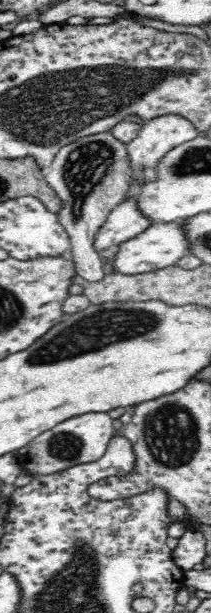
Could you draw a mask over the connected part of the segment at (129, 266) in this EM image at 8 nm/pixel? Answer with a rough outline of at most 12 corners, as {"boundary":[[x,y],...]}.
{"boundary":[[179,222],[153,224],[114,249],[109,270],[133,276],[189,255]]}

